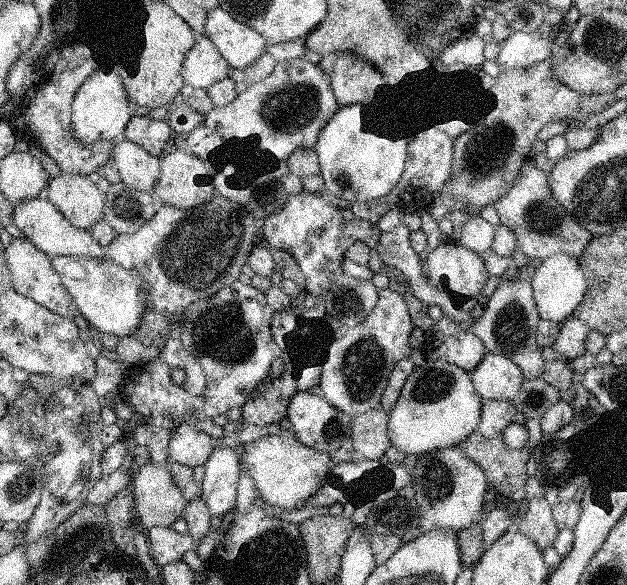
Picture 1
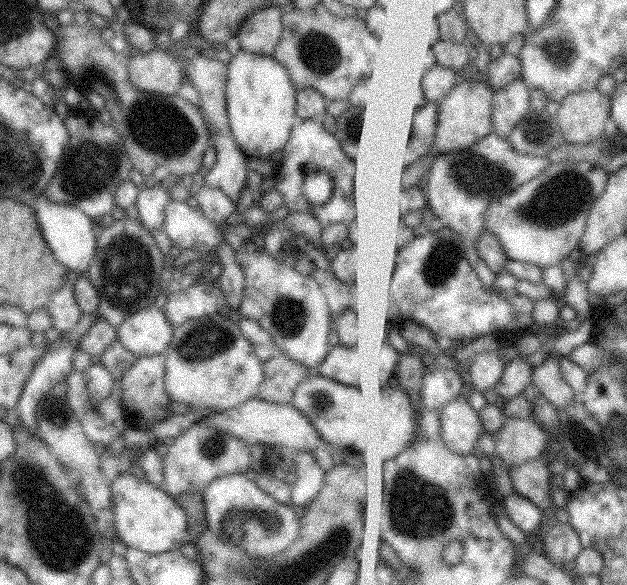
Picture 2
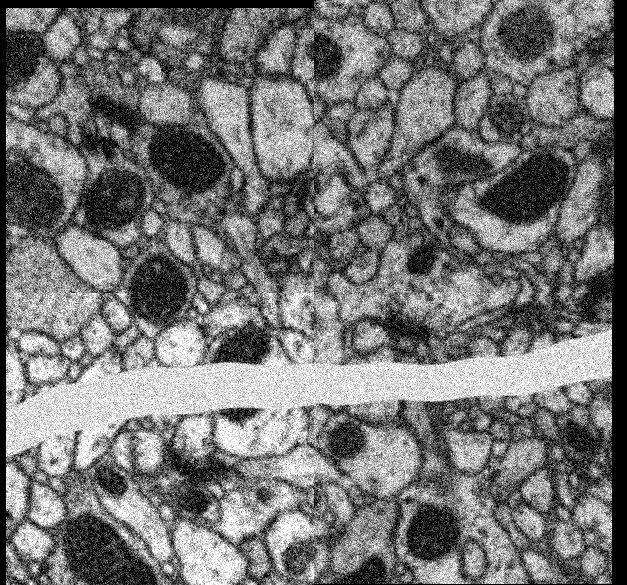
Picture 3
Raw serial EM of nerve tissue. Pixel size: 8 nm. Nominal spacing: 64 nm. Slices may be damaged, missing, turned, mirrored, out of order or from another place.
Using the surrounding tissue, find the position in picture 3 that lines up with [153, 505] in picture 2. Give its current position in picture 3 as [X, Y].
[216, 551]

